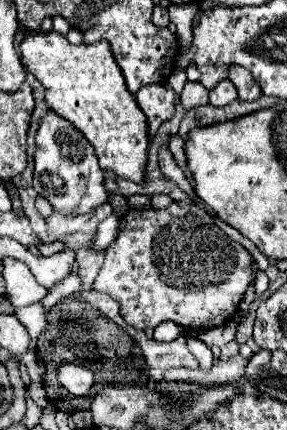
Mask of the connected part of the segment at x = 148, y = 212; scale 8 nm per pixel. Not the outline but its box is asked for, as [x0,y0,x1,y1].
[94,203,254,329]

